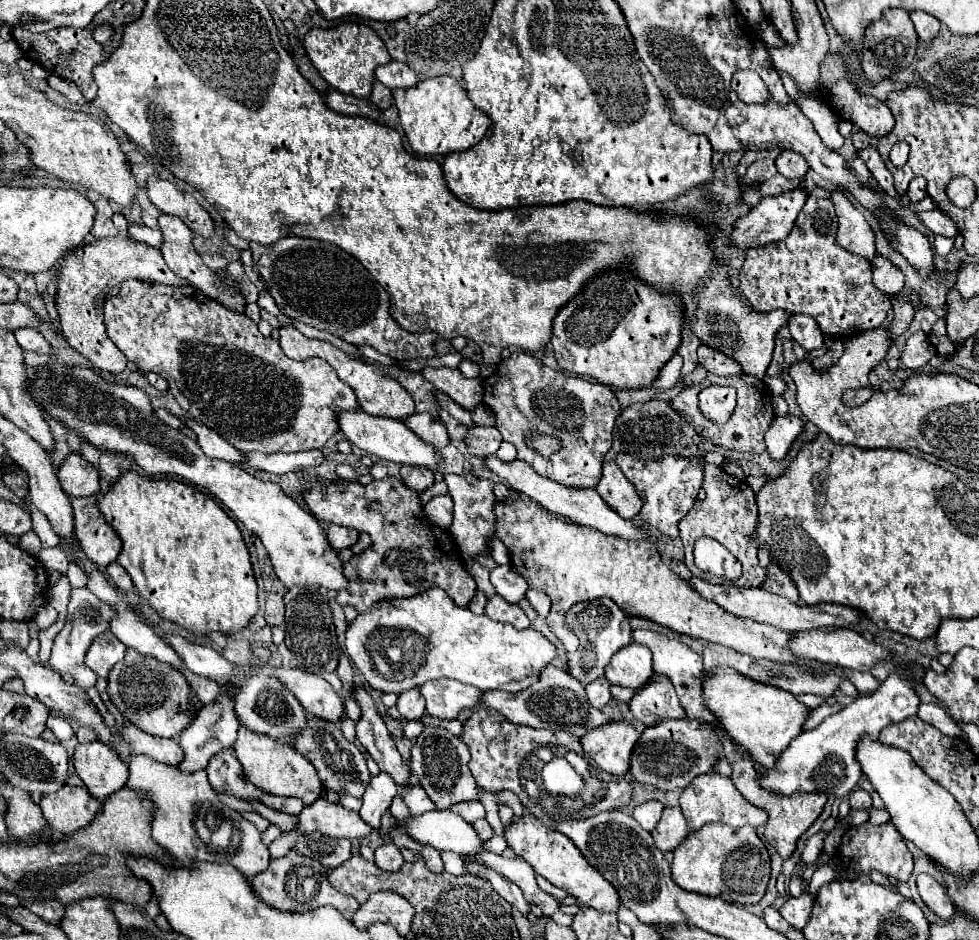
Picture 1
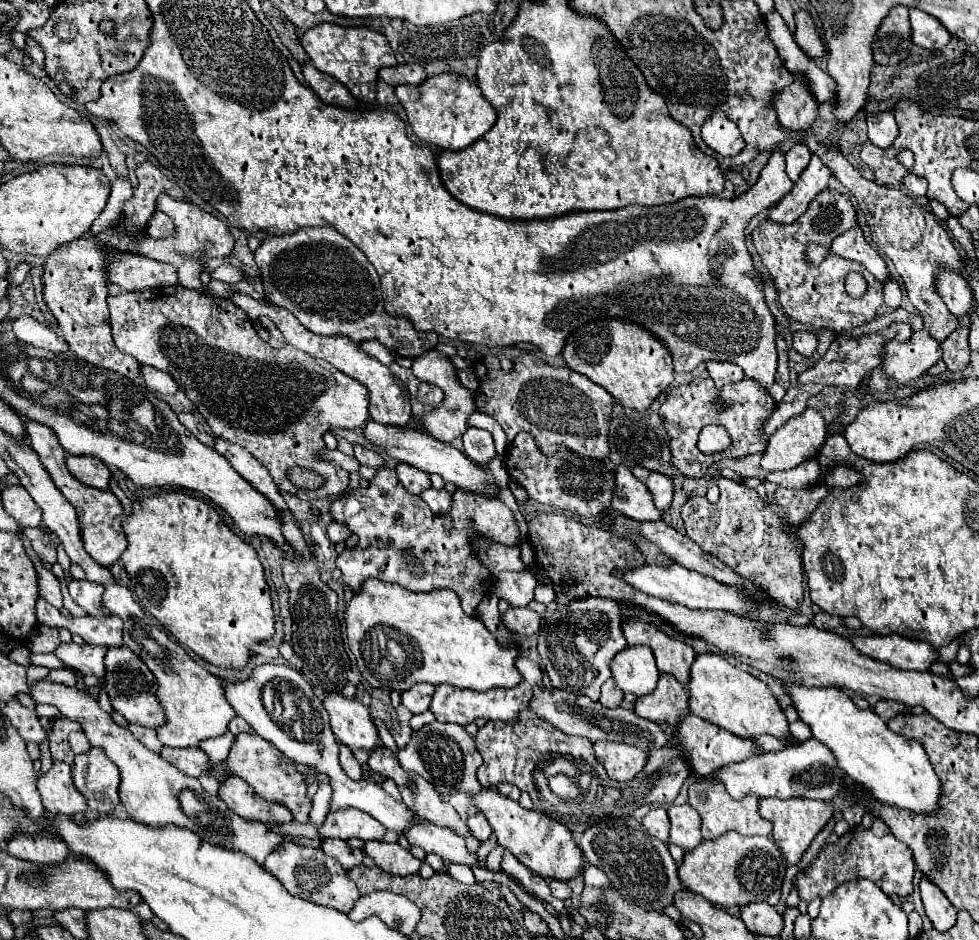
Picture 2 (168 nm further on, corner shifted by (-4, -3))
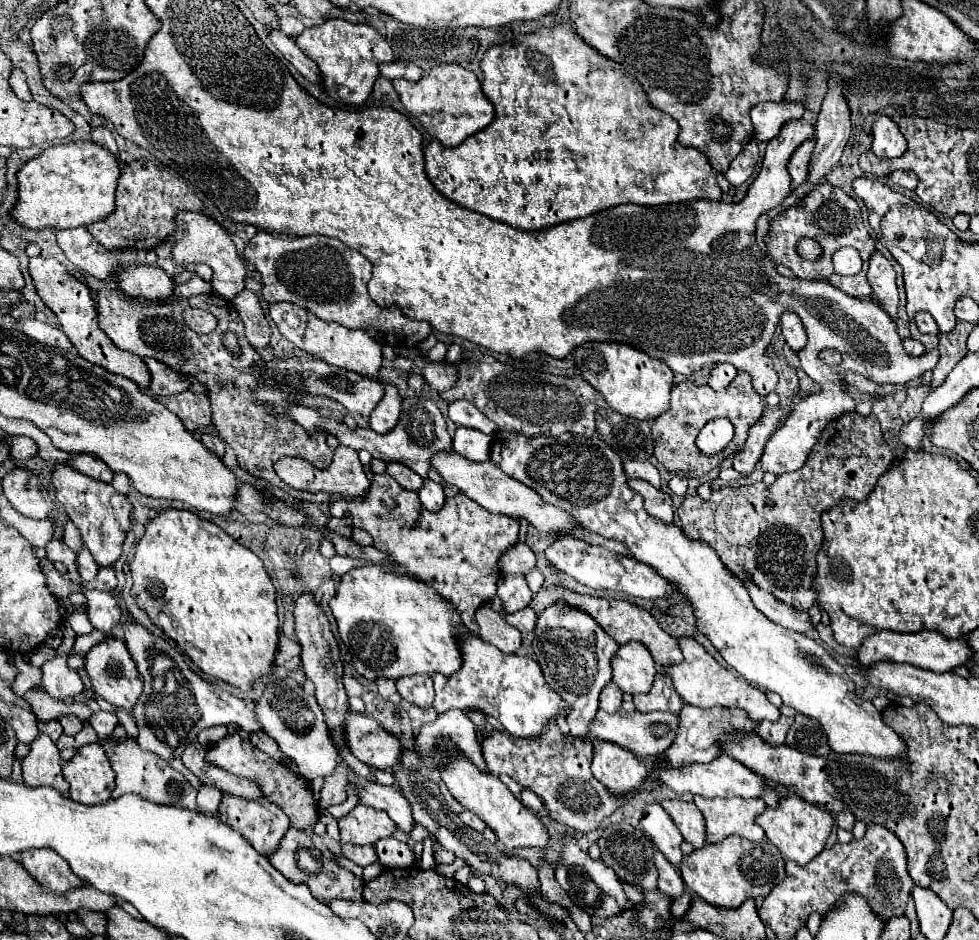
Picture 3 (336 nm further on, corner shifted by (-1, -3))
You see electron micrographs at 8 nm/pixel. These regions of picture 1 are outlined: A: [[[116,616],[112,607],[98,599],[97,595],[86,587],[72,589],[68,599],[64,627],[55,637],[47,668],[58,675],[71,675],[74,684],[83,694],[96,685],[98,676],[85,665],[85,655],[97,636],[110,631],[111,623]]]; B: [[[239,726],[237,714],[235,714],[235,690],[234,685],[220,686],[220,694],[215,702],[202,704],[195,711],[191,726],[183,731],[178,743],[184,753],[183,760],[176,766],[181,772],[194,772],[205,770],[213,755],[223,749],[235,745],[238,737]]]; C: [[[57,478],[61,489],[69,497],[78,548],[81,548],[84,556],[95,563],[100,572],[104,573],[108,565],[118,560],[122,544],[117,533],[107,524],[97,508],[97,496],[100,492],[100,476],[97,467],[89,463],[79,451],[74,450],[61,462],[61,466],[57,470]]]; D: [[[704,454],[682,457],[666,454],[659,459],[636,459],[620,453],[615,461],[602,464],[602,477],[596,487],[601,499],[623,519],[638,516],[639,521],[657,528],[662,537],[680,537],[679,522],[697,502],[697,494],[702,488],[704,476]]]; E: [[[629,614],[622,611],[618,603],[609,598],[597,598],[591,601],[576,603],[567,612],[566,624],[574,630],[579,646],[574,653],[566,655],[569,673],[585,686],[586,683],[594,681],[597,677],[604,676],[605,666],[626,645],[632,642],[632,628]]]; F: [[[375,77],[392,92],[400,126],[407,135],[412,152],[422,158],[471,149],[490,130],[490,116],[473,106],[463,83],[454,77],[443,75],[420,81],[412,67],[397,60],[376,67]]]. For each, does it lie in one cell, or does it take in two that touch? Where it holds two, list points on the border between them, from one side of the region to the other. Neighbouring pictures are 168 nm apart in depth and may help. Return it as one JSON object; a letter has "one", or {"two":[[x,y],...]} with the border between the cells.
{"A":"one","B":"one","C":{"two":[[96,496],[82,496],[69,497]]},"D":{"two":[[614,461],[638,494],[641,501],[638,515]]},"E":"one","F":{"two":[[420,81],[408,88],[397,88],[392,92]]}}

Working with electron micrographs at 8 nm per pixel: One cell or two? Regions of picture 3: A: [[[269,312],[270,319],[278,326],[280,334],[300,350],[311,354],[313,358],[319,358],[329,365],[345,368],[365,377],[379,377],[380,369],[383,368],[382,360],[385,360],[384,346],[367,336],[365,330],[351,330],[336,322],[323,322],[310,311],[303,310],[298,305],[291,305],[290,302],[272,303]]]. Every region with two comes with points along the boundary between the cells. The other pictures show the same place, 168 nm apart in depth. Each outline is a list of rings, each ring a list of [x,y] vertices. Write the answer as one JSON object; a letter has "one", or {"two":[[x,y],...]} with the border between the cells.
{"A":"one"}

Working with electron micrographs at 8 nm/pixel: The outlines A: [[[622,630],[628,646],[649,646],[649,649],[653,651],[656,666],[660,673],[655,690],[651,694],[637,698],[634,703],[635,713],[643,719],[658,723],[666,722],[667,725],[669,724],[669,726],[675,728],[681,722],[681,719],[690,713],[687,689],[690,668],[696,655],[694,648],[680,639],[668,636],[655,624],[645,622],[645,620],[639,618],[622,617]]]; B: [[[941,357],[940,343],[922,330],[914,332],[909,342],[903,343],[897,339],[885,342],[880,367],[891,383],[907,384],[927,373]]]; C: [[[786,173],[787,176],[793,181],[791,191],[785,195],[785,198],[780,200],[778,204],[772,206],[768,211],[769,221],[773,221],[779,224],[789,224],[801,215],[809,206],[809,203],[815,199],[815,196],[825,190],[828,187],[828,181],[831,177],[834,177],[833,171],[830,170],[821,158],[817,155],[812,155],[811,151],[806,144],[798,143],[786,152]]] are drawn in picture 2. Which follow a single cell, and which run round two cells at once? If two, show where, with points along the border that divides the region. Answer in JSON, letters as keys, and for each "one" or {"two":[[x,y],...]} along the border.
{"A":{"two":[[660,673],[664,672],[672,675],[686,689]]},"B":"one","C":{"two":[[812,155],[804,169],[794,183]]}}

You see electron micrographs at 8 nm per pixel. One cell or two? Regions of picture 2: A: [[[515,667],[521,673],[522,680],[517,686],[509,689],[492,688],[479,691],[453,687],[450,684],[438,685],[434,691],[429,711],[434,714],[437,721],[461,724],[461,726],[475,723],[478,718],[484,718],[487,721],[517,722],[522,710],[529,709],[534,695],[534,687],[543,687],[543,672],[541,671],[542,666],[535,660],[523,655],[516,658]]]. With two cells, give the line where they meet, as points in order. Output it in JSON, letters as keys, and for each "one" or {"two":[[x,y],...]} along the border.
{"A":"one"}

